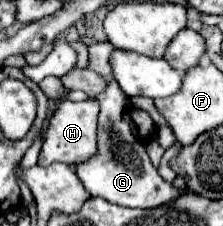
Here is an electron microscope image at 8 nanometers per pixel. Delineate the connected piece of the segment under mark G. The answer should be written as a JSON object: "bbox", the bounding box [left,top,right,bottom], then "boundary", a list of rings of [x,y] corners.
{"bbox":[76,80,190,208],"boundary":[[[110,80],[108,90],[98,94],[96,100],[100,102],[98,156],[76,166],[78,178],[82,180],[82,184],[92,196],[100,196],[112,204],[120,204],[128,208],[158,208],[190,192],[188,188],[176,188],[172,182],[166,182],[152,166],[144,144],[132,134],[130,124],[122,120],[122,112],[130,98],[118,88],[116,80]]]}

